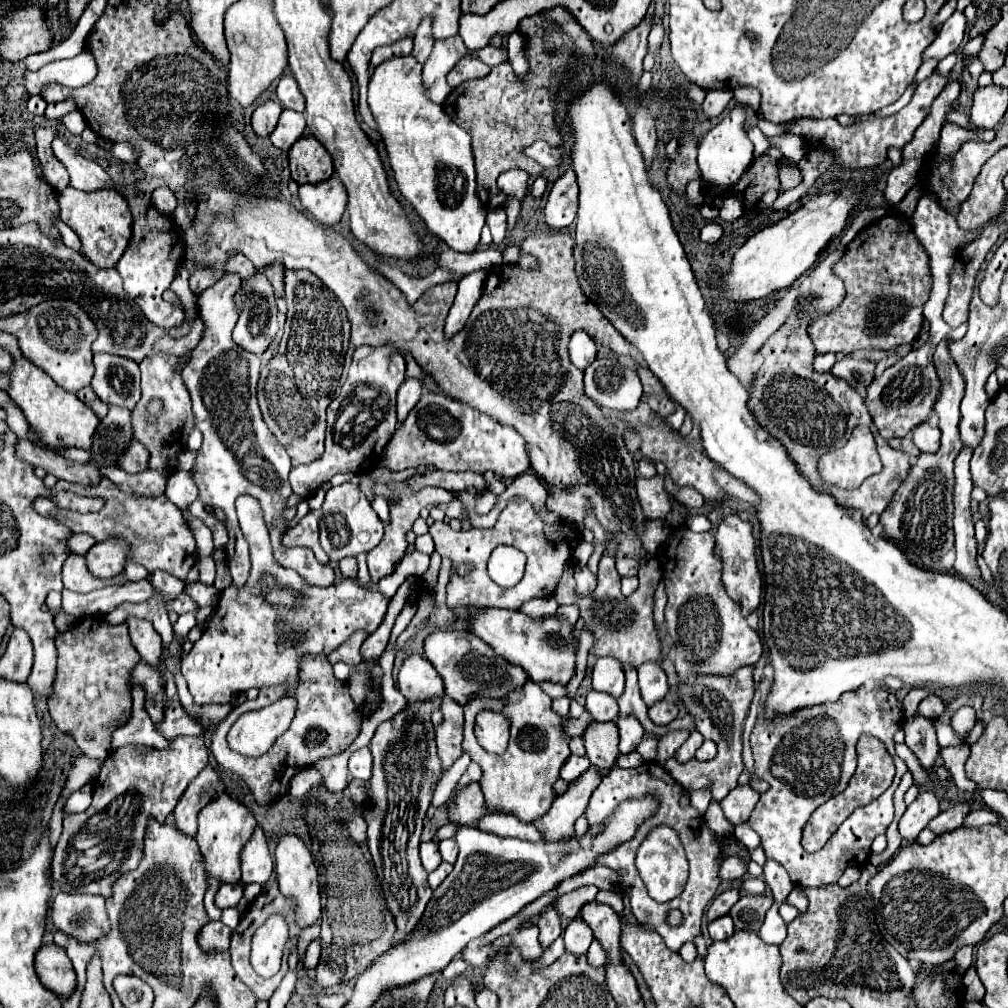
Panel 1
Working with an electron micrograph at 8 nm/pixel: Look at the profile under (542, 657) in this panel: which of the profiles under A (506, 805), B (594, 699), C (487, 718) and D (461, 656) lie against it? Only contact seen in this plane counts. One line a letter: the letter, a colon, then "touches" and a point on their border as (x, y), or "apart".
A: touches (534, 681)
B: apart
C: apart
D: touches (497, 653)

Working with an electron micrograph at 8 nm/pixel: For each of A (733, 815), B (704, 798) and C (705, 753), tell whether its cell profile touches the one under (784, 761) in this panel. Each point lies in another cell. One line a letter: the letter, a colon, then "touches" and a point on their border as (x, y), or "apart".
A: touches (754, 807)
B: apart
C: apart

